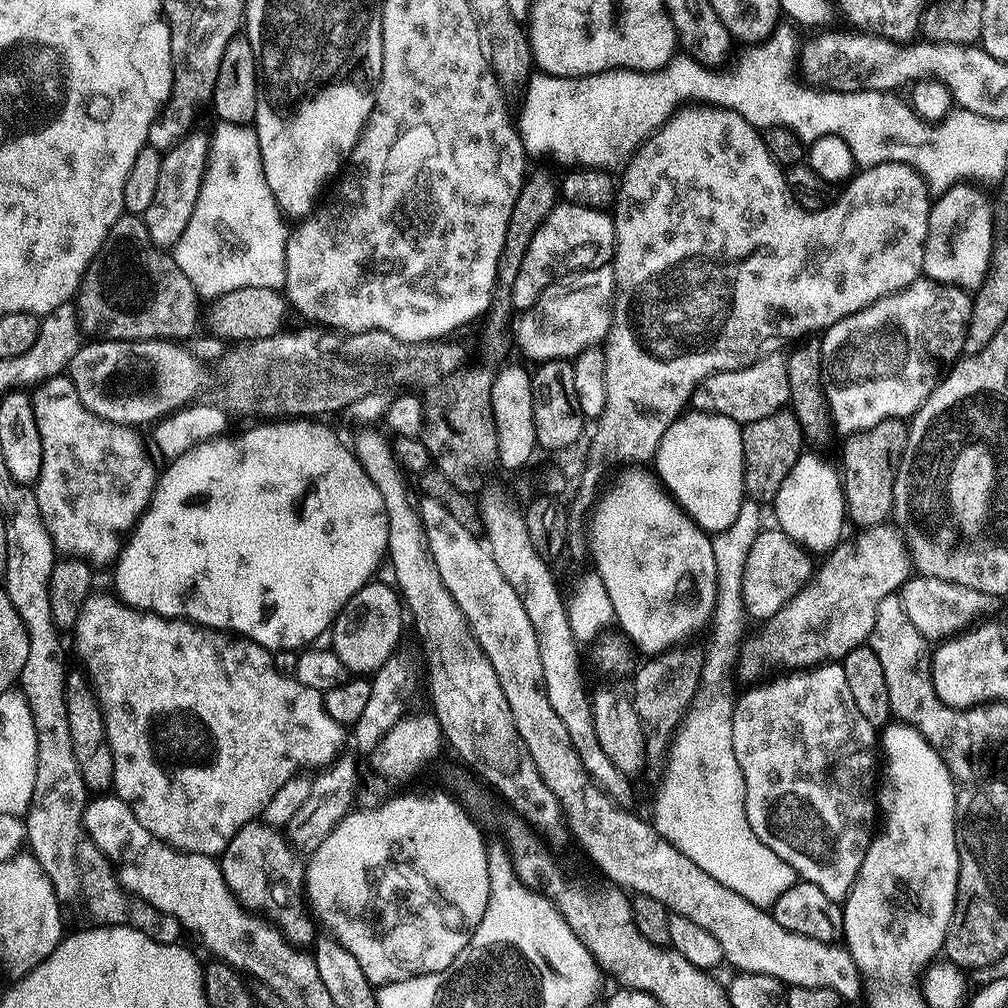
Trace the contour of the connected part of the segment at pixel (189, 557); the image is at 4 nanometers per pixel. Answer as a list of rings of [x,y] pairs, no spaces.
[[[312,418],[285,421],[276,426],[248,428],[241,436],[225,434],[215,440],[207,440],[171,461],[168,469],[159,473],[148,507],[123,541],[120,554],[114,561],[116,573],[112,576],[112,584],[121,604],[137,612],[150,612],[153,616],[191,620],[206,628],[227,630],[269,650],[303,650],[312,645],[318,634],[331,629],[342,606],[346,606],[346,602],[350,602],[350,598],[354,598],[354,594],[358,594],[358,590],[375,577],[372,575],[380,564],[380,555],[382,558],[387,553],[387,514],[379,487],[367,476],[353,449],[336,437],[334,429]]]

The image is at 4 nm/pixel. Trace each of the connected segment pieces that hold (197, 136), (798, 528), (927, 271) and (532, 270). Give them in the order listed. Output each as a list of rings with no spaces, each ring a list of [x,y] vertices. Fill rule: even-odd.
[[[189,130],[162,155],[158,191],[154,194],[154,202],[150,202],[150,206],[146,206],[146,210],[142,213],[146,230],[159,248],[171,249],[178,242],[178,238],[182,238],[182,230],[186,230],[190,214],[194,214],[194,206],[198,202],[204,171],[208,165],[209,143],[210,136],[207,131]]]
[[[809,450],[797,458],[793,468],[782,480],[774,499],[775,506],[778,528],[809,553],[827,553],[845,535],[844,486],[840,482],[837,465],[827,464],[822,457],[815,456]]]
[[[957,182],[932,200],[923,275],[935,284],[975,290],[986,278],[988,267],[992,265],[992,247],[996,242],[996,214],[990,196],[980,188],[983,187],[972,182]]]
[[[569,202],[557,203],[550,214],[546,214],[542,226],[534,230],[530,246],[526,246],[522,266],[518,269],[518,278],[514,278],[512,287],[513,309],[523,310],[534,306],[546,286],[550,286],[561,276],[609,263],[615,251],[616,221],[607,211]]]

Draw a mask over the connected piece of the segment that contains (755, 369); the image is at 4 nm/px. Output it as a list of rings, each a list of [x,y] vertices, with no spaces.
[[[772,352],[761,355],[753,364],[729,372],[716,372],[702,381],[710,391],[711,411],[724,415],[742,426],[781,411],[789,402],[787,366],[782,356]]]

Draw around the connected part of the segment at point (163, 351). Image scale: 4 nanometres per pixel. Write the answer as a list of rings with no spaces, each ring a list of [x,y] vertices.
[[[97,340],[81,343],[66,369],[81,403],[98,418],[112,424],[155,425],[169,413],[187,408],[204,388],[204,368],[196,356],[184,349],[185,345],[171,340]]]

